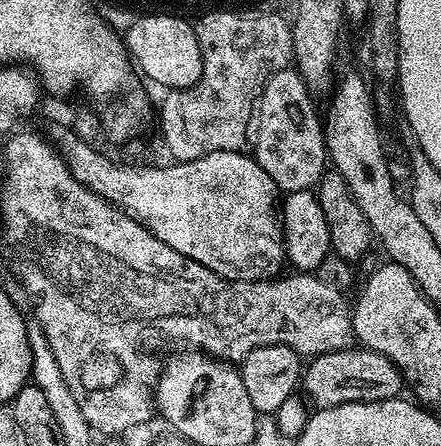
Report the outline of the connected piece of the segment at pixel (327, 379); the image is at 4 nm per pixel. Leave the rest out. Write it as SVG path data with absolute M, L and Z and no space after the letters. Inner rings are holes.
M348 347L312 356L301 373L302 396L315 409L328 409L354 401L389 401L398 398L402 394L399 392L404 392L404 389L405 382L399 368L385 359L385 355L362 347Z

